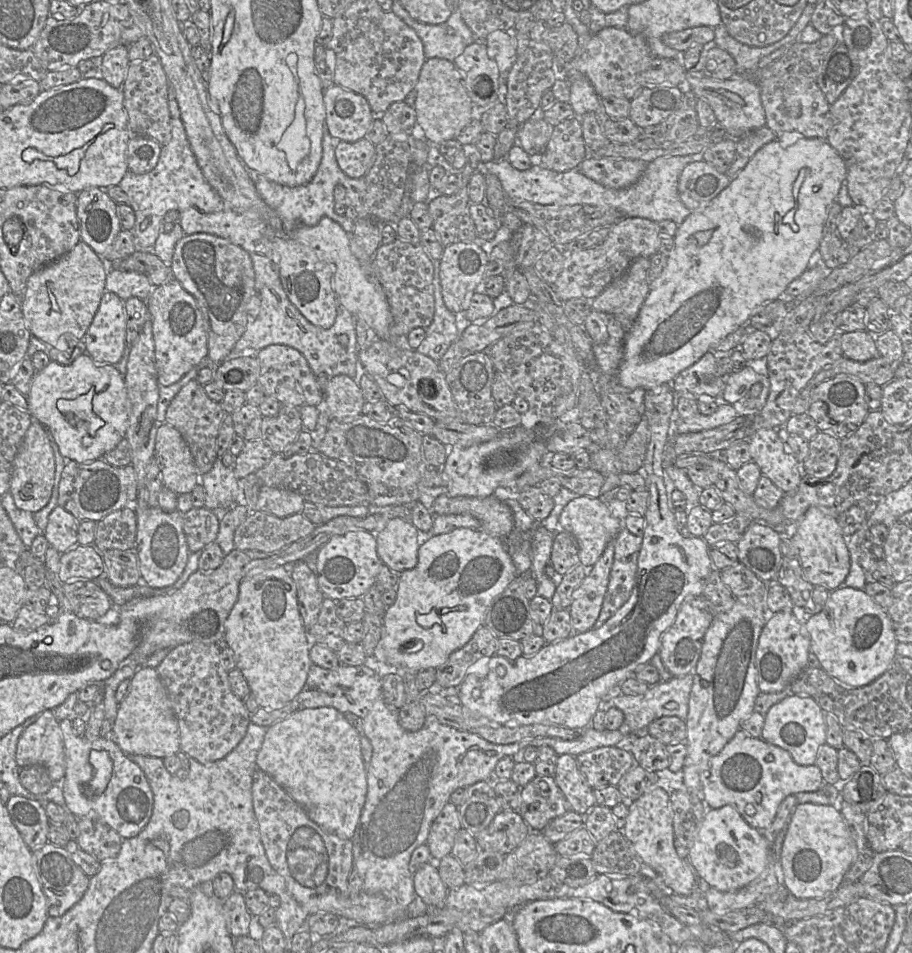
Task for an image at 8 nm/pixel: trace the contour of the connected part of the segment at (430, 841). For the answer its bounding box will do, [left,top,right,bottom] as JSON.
[426,802,461,861]

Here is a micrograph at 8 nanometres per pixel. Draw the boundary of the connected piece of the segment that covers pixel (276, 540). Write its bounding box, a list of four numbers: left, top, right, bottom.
[234,511,315,552]

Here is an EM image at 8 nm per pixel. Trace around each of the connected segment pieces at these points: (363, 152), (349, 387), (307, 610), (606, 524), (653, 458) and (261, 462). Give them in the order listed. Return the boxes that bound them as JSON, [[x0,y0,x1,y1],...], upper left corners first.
[[335,137,376,178],[324,375,366,422],[286,561,325,631],[559,496,623,567],[458,384,713,730],[234,439,273,480]]

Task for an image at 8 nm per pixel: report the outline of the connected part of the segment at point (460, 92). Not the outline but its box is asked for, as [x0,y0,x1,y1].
[414,58,473,145]

